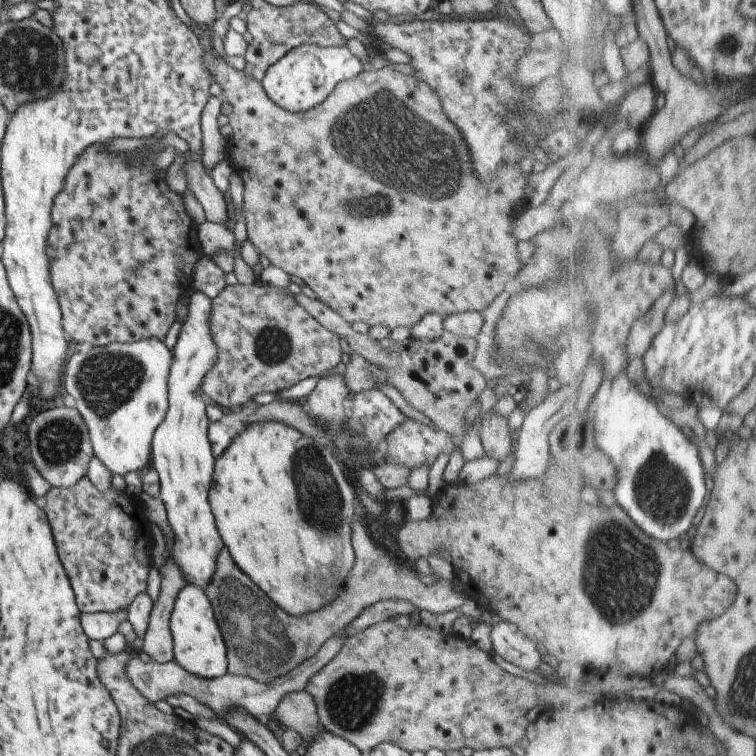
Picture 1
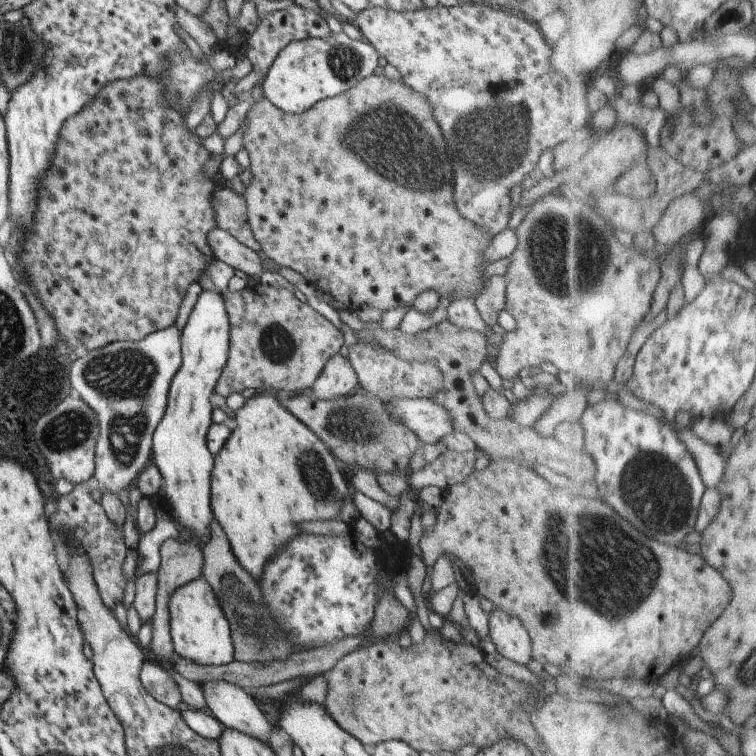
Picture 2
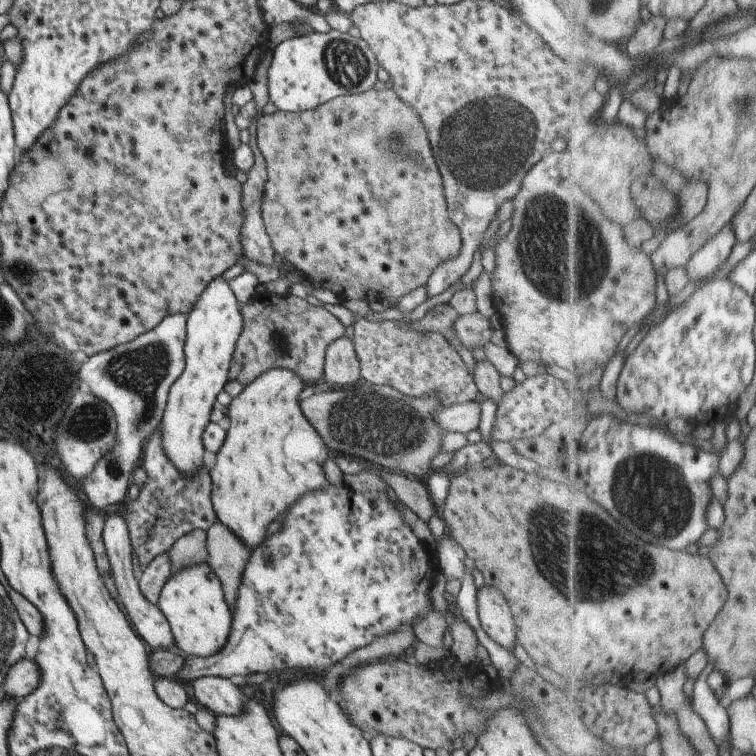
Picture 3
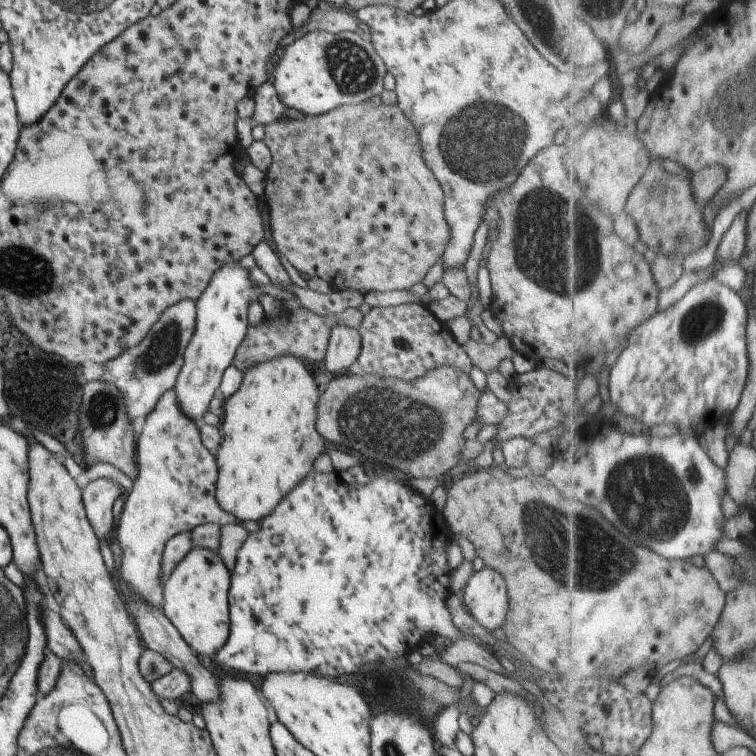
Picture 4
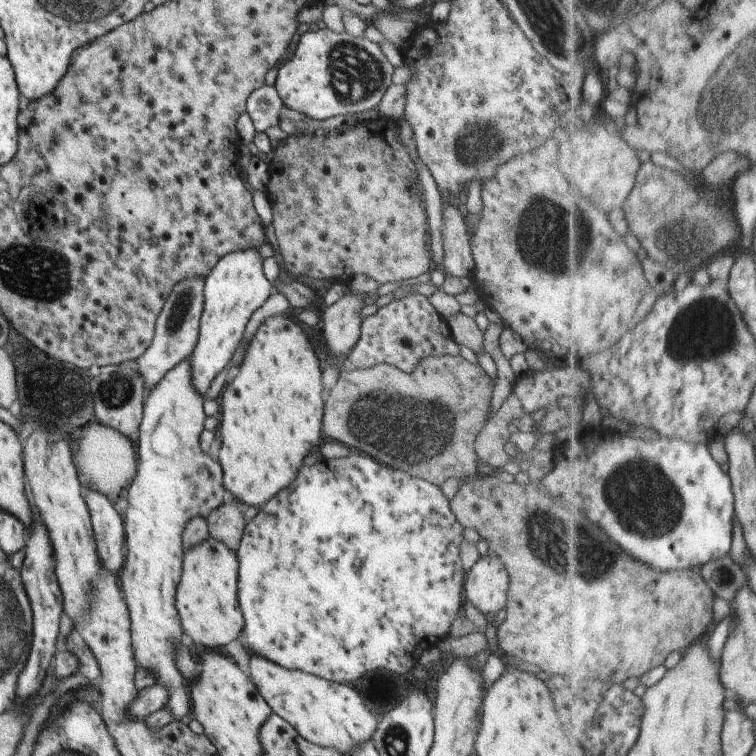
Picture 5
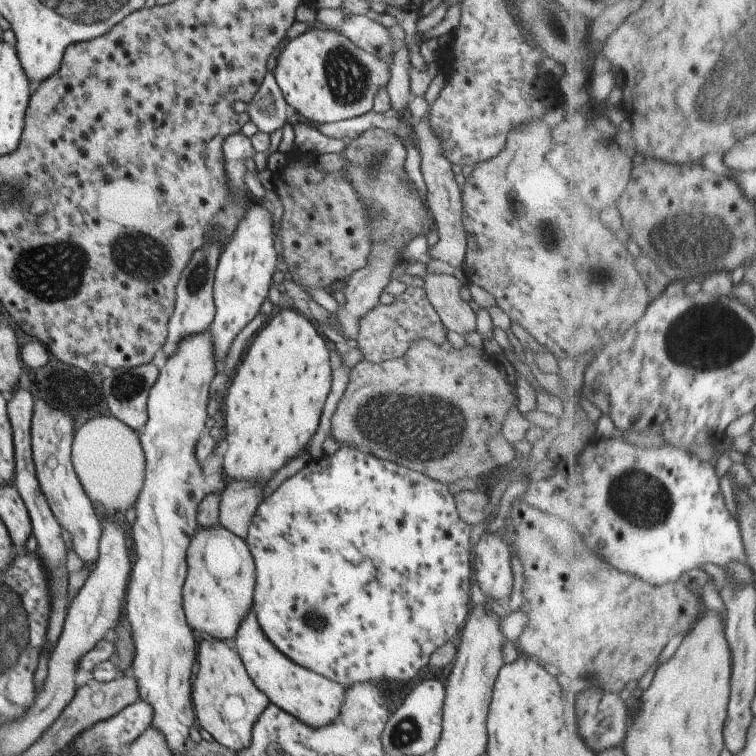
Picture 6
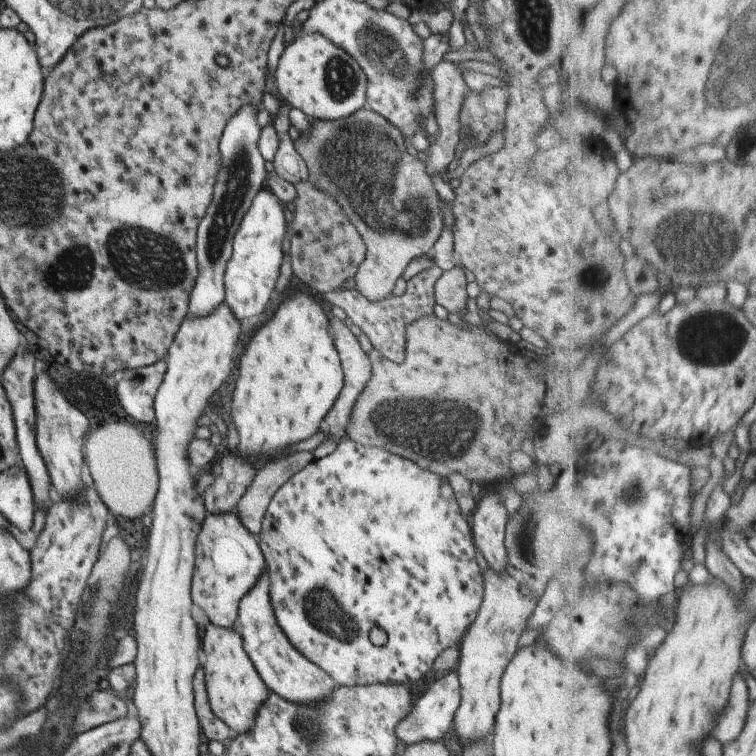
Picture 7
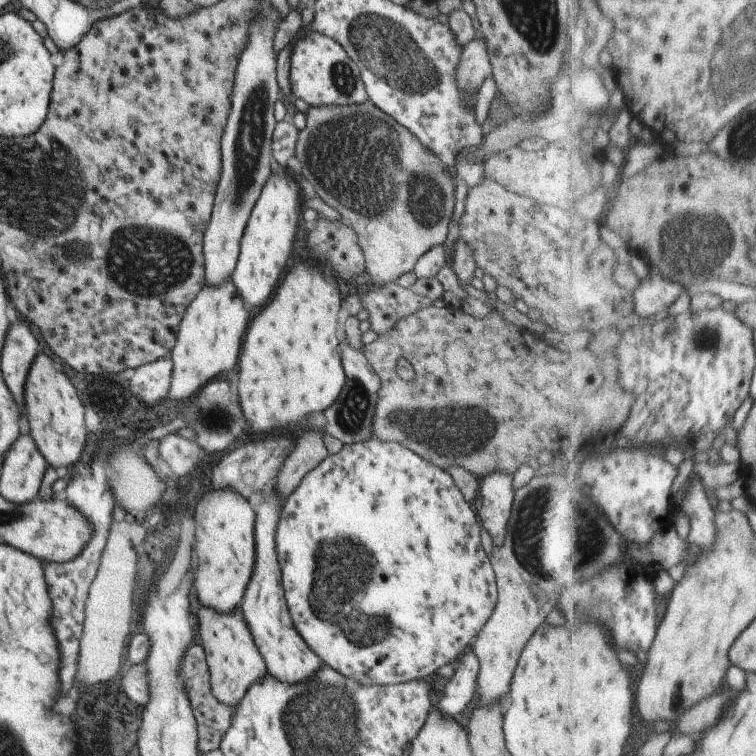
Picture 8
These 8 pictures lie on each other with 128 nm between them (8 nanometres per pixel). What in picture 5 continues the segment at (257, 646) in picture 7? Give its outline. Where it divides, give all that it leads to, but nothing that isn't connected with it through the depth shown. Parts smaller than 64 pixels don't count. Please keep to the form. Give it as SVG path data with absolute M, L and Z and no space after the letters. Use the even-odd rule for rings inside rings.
M251 655L248 666L252 683L257 692L263 697L272 712L286 720L301 738L307 739L313 744L333 747L336 748L336 751L349 754L354 751L355 747L358 748L359 745L362 745L363 741L371 738L374 733L377 717L369 713L369 710L363 706L363 702L359 699L359 694L353 688L349 688L349 685L325 680L311 673L289 670L259 655Z

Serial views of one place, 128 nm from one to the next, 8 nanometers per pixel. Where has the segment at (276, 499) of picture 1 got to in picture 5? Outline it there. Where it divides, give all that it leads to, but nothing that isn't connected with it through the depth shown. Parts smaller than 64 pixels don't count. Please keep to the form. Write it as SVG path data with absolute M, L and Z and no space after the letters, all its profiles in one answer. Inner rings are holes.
M288 313L264 320L253 334L238 369L221 394L221 450L217 454L223 470L222 487L243 507L257 506L285 488L301 466L303 456L319 442L321 430L321 370L313 345Z

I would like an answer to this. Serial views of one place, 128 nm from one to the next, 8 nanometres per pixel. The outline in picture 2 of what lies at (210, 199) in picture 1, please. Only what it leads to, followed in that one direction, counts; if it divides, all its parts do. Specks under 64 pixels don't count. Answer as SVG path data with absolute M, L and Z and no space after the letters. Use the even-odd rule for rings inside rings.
M213 186L211 192L211 204L213 204L213 216L215 224L220 230L231 234L237 242L249 248L252 252L261 251L257 240L251 236L249 224L247 224L245 200L243 195L235 194L228 189Z

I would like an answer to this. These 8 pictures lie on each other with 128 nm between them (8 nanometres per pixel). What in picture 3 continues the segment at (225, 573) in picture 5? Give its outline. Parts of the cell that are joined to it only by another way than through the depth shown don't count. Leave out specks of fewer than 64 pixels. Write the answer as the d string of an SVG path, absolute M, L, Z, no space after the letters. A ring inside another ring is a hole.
M206 562L183 568L170 576L160 591L158 610L163 614L175 650L186 657L209 657L225 646L231 630L232 616L223 600L221 584Z

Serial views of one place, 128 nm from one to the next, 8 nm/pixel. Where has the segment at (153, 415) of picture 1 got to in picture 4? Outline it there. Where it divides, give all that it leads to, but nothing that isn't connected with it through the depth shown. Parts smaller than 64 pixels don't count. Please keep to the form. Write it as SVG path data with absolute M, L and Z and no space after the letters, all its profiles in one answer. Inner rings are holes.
M181 300L177 304L165 308L154 326L151 326L150 332L147 332L143 339L135 344L132 348L127 348L115 356L113 360L107 360L103 362L104 371L97 380L103 380L107 384L113 384L115 390L119 392L119 396L123 396L123 408L125 408L125 414L127 414L127 420L131 422L137 420L137 418L143 418L144 420L153 412L155 408L155 402L159 400L169 388L174 388L176 378L179 370L182 366L182 355L184 349L187 347L191 334L193 334L195 317L195 301L193 300ZM97 478L88 483L81 491L81 501L85 516L99 540L99 549L107 572L113 573L113 560L109 550L109 537L115 530L111 513L114 501L123 497L125 491L116 482L107 478Z

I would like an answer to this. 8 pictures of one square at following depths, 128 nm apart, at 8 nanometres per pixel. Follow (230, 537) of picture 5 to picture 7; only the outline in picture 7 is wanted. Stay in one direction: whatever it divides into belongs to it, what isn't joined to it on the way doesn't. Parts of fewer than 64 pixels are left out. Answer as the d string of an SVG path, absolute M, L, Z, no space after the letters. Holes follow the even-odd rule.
M299 451L260 463L252 483L233 508L249 532L257 536L267 505L277 489L312 460L311 451Z

